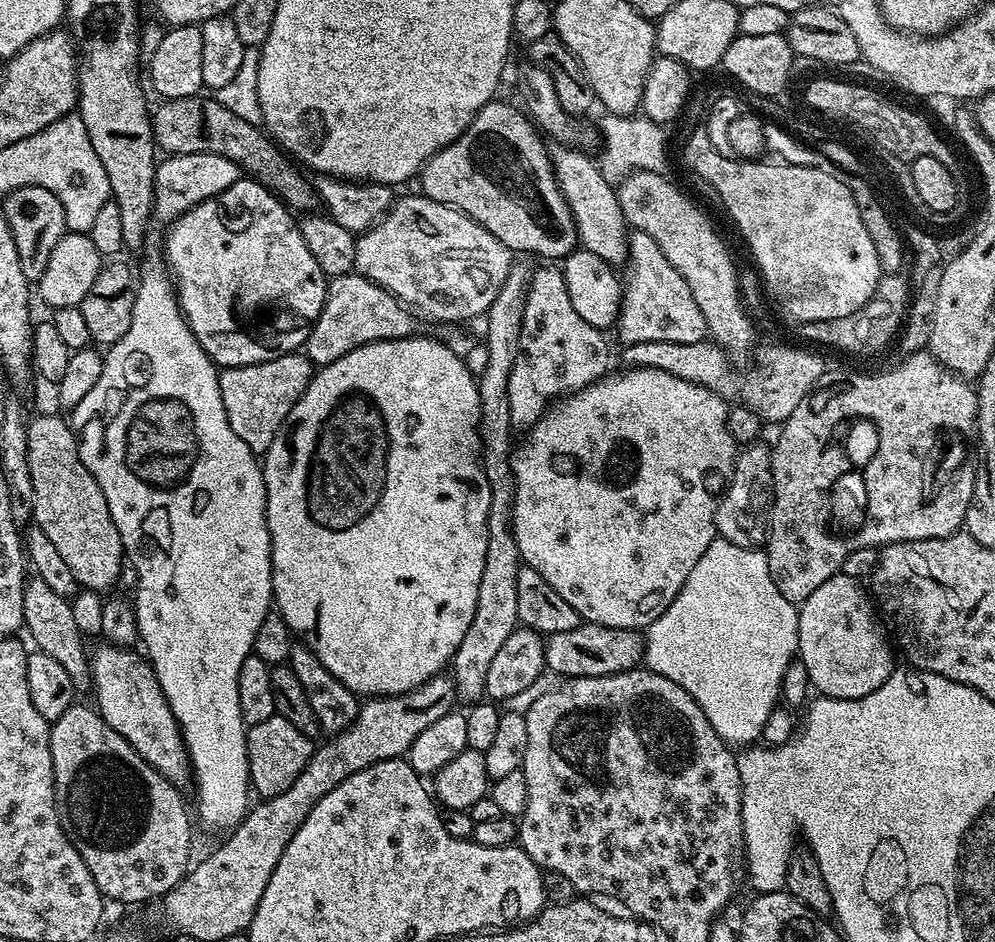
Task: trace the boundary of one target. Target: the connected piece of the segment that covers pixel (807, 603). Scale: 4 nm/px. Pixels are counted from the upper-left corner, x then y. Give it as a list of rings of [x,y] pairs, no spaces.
[[[844,575],[831,576],[799,605],[798,660],[808,668],[811,687],[817,688],[817,693],[853,700],[878,690],[890,678],[894,644],[881,617],[872,616],[874,604],[869,593]]]

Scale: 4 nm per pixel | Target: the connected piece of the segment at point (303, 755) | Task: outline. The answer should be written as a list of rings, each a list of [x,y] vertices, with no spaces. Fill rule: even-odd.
[[[281,716],[266,718],[266,722],[251,725],[246,732],[246,754],[251,787],[257,797],[267,798],[282,794],[302,774],[314,751],[313,741],[298,726],[286,722]]]

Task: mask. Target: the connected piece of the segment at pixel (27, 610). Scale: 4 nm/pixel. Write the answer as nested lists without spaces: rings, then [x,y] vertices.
[[[32,578],[24,586],[24,628],[32,635],[37,649],[50,658],[58,658],[62,662],[66,674],[70,674],[70,682],[74,682],[77,693],[84,694],[92,688],[92,666],[89,649],[84,649],[85,637],[81,635],[77,623],[74,622],[74,610],[69,597],[54,594],[46,582]]]

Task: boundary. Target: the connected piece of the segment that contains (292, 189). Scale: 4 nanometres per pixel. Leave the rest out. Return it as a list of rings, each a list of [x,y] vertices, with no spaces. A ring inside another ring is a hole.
[[[197,94],[164,100],[155,105],[152,117],[152,138],[161,153],[168,156],[198,154],[218,154],[240,167],[241,173],[260,183],[263,188],[274,193],[293,213],[312,214],[321,207],[320,196],[316,193],[313,181],[298,172],[283,151],[274,143],[271,136],[260,124],[246,122],[238,118],[234,110],[226,110],[219,100],[208,94]]]

